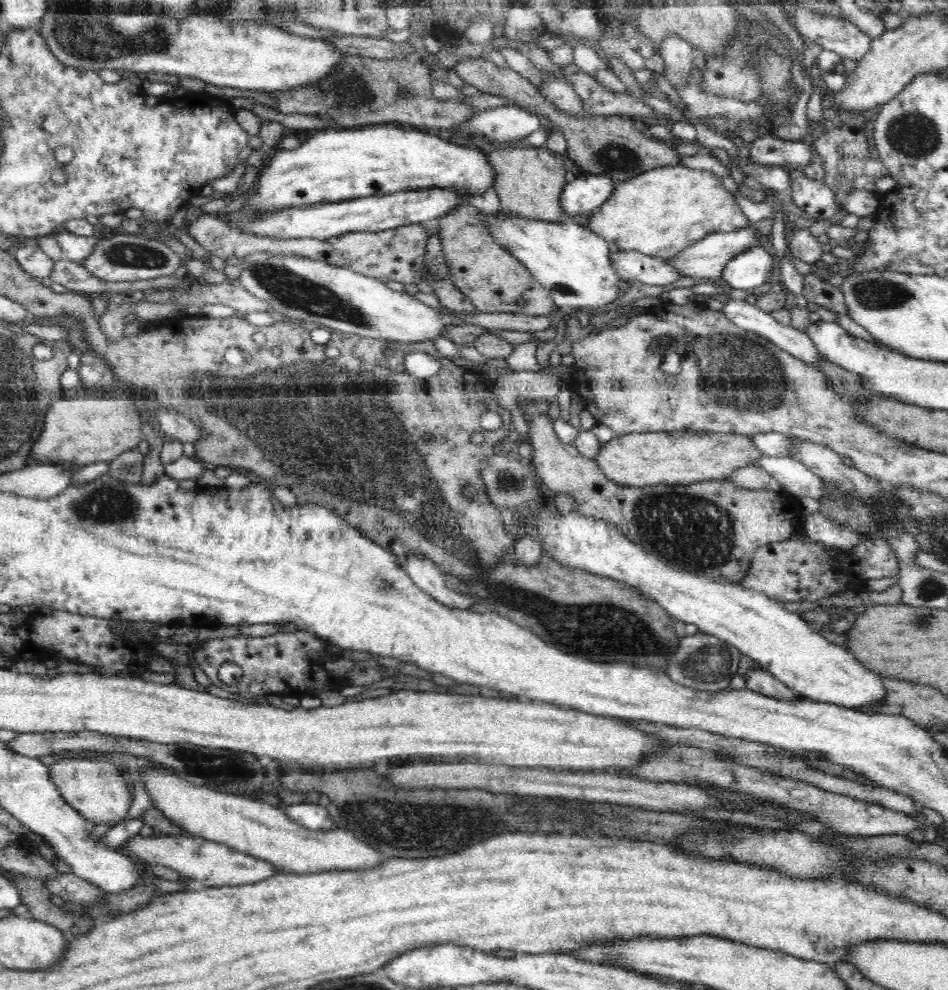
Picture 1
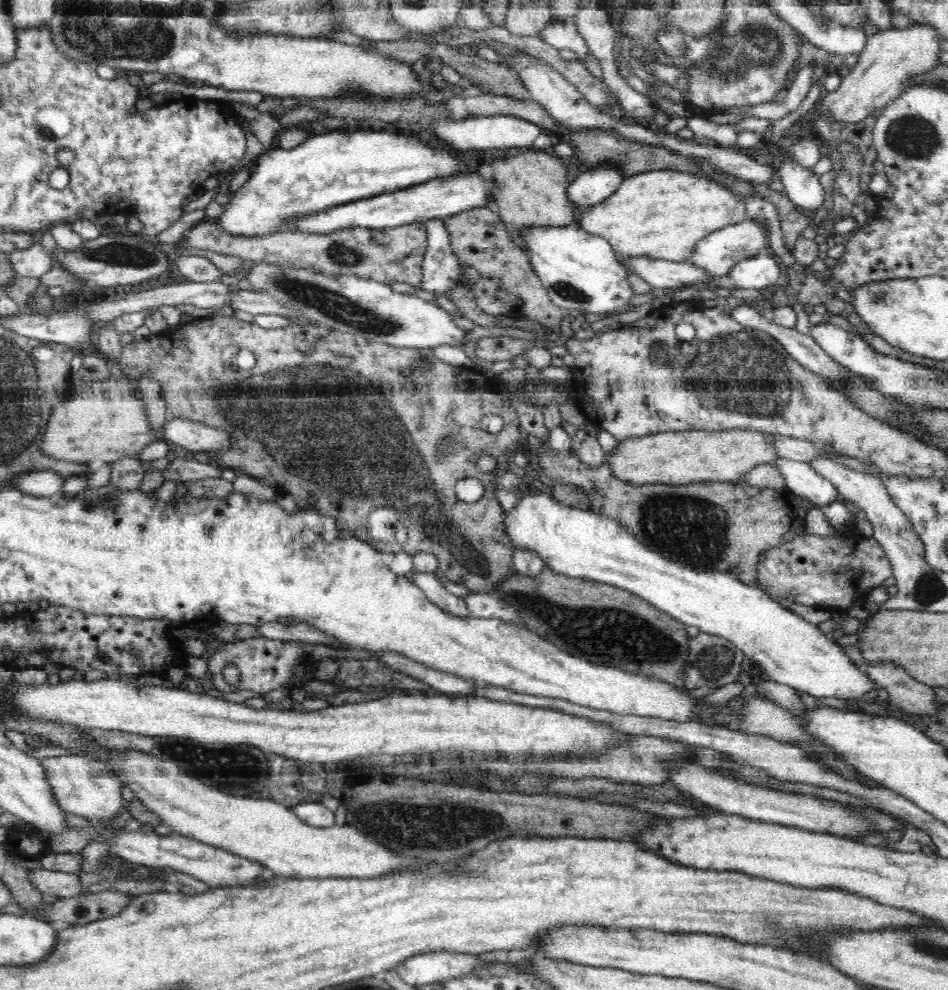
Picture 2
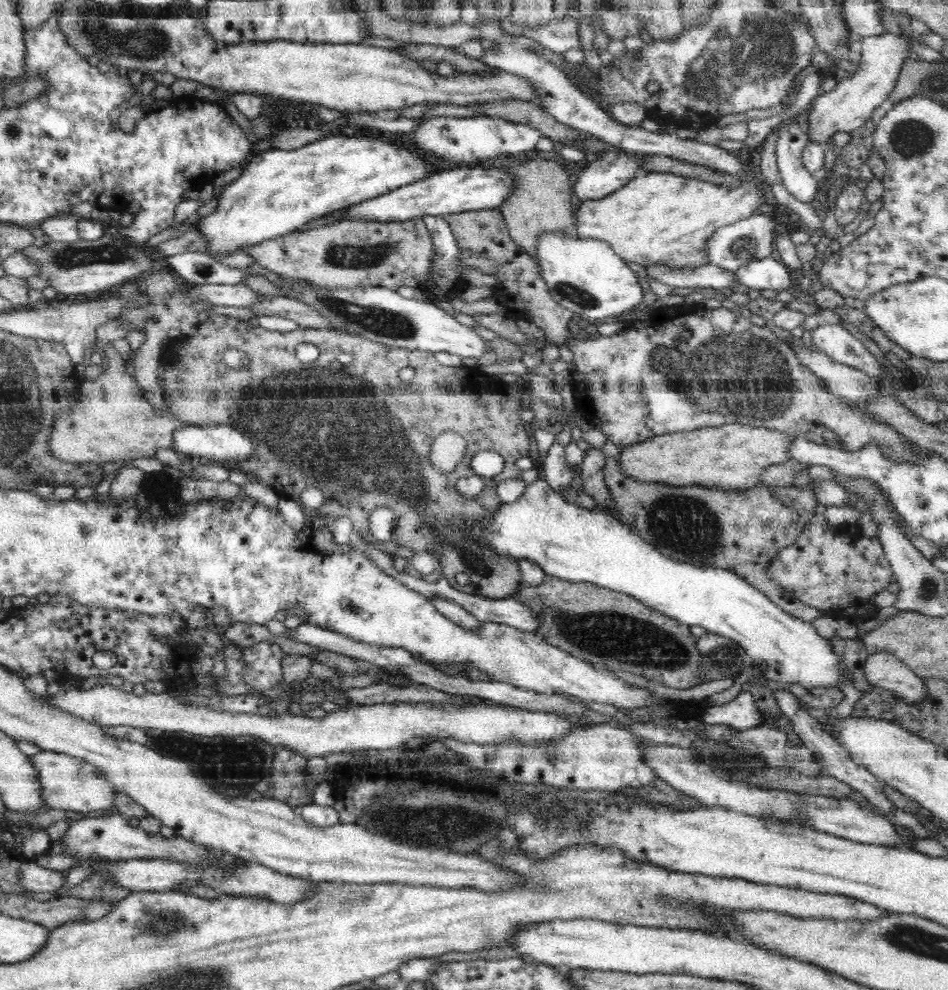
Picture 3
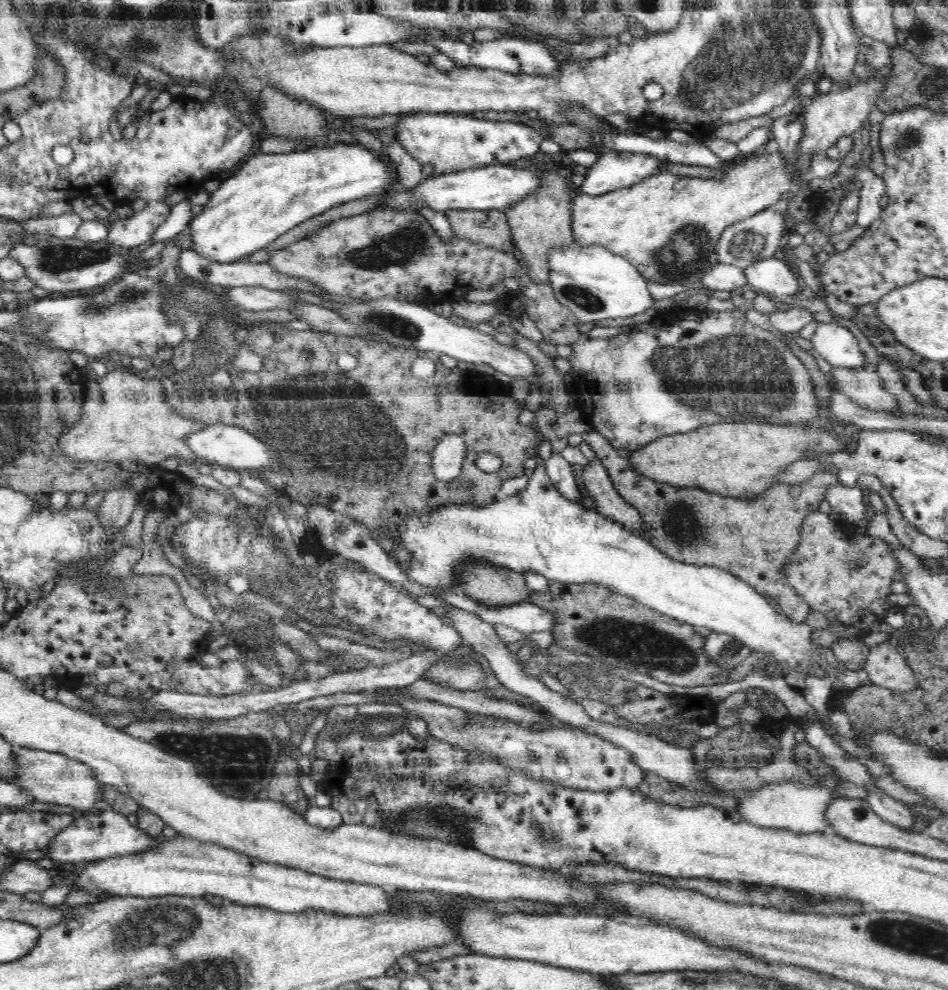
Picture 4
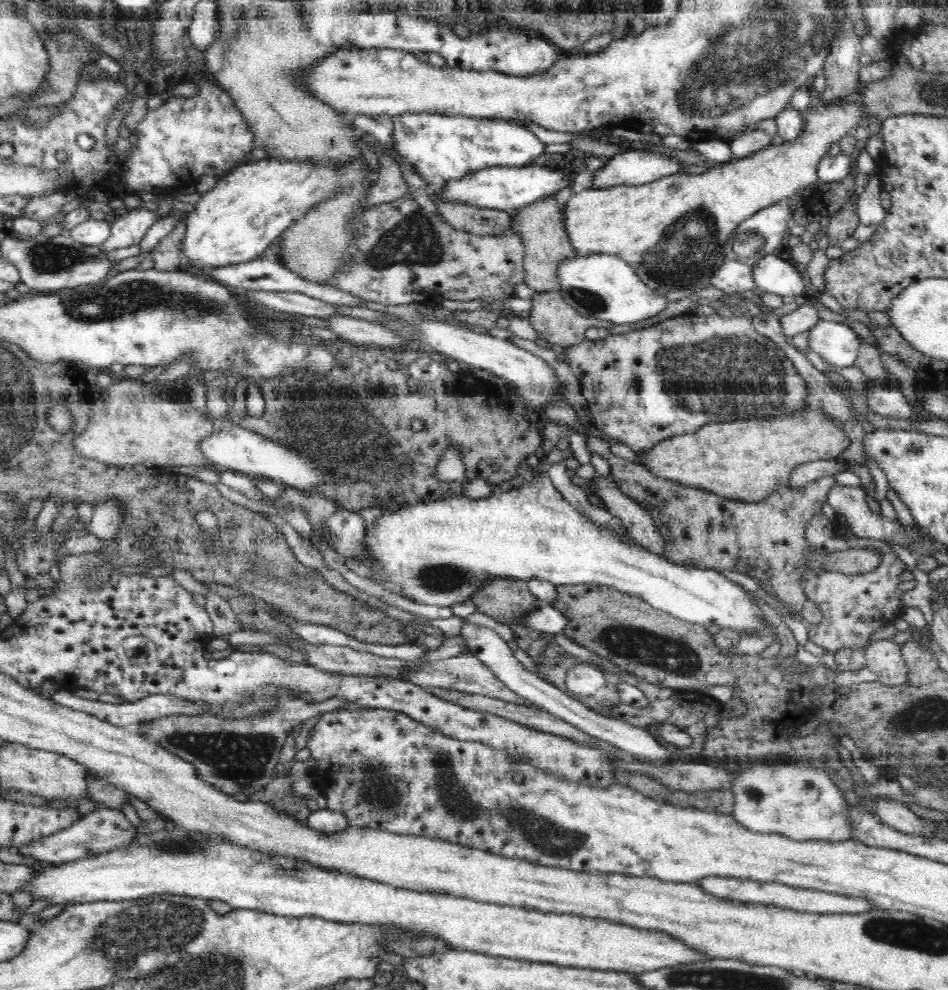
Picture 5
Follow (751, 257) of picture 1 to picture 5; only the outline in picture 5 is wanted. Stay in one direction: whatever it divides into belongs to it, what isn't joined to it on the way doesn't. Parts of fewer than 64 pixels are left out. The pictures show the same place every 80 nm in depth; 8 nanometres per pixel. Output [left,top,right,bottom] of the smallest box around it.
[752,254,804,296]

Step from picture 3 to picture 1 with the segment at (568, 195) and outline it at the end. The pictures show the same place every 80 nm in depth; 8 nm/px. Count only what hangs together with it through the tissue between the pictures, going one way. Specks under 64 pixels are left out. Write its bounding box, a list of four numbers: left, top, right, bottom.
[488,145,568,222]

